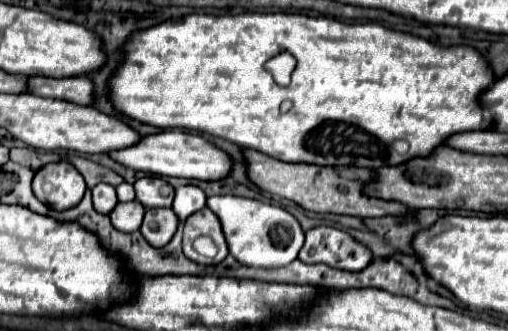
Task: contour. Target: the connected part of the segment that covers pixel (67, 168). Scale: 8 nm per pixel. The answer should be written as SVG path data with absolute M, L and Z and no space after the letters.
M49 163L41 167L33 177L35 197L55 211L65 211L83 199L85 181L79 177L71 163Z

